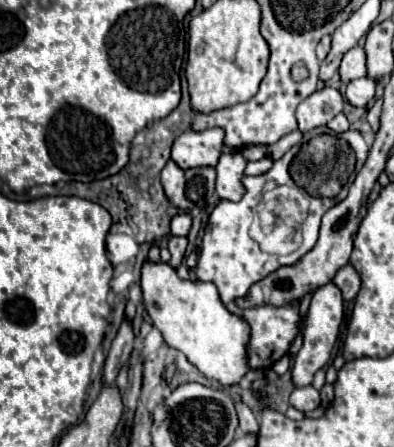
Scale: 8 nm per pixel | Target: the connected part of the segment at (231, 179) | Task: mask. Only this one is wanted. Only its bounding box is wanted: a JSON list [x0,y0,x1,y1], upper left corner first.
[216,153,246,201]

